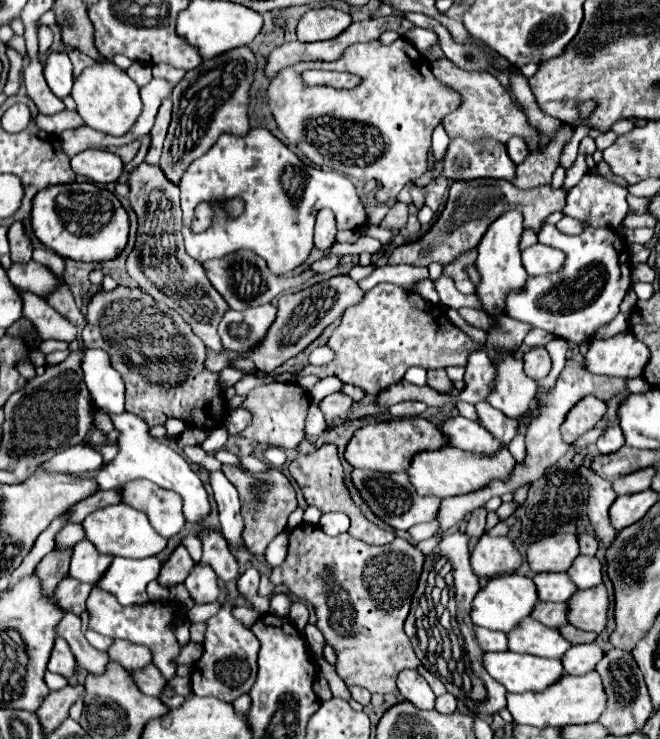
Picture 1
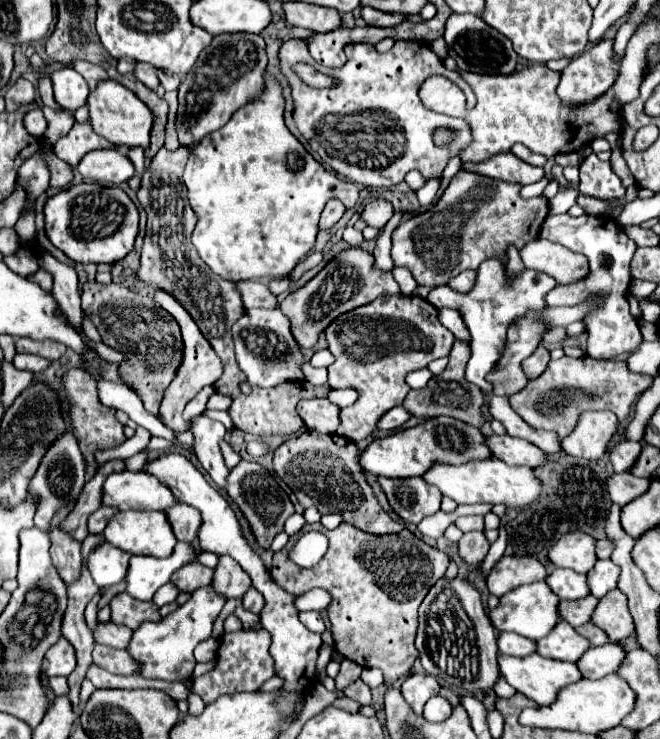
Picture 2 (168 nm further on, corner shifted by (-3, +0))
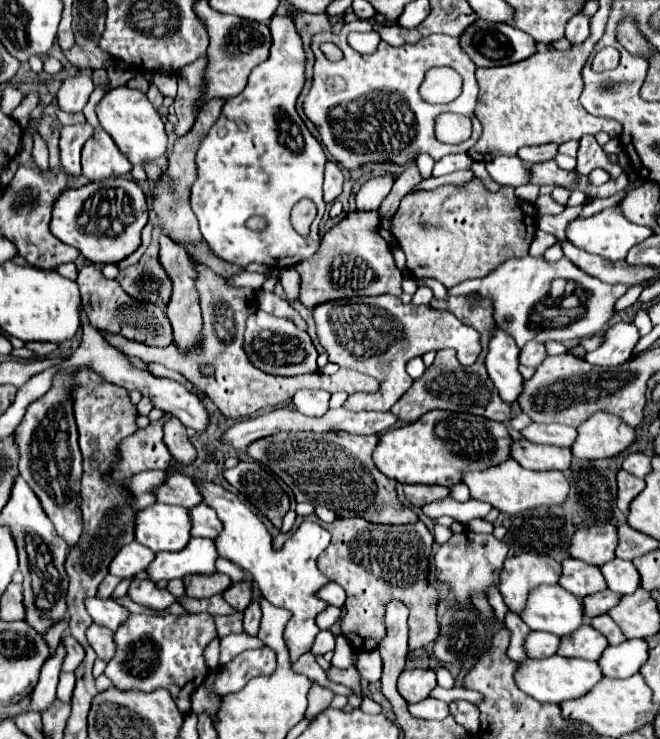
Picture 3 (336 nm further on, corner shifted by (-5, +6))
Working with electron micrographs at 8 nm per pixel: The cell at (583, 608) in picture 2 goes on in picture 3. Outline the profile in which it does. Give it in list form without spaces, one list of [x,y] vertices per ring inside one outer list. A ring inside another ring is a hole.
[[[603,590],[603,592],[597,592],[597,594],[589,594],[585,596],[581,602],[583,602],[583,614],[587,618],[595,618],[595,616],[601,616],[605,614],[611,606],[615,606],[619,602],[621,594],[615,594],[611,590]]]

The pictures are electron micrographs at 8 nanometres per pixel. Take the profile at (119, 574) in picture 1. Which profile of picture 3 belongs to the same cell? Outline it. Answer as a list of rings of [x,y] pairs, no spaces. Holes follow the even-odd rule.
[[[191,538],[179,552],[157,552],[147,566],[147,578],[151,582],[183,578],[187,574],[211,574],[215,572],[215,544],[209,538]]]

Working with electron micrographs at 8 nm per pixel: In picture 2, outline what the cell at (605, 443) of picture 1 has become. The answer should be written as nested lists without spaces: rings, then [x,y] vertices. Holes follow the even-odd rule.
[[[625,440],[625,442],[617,444],[609,454],[615,472],[629,472],[633,468],[633,464],[637,462],[639,452],[641,452],[641,444],[639,442]]]

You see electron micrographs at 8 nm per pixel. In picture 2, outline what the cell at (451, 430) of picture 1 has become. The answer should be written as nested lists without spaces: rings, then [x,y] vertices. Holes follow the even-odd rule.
[[[489,436],[487,446],[491,448],[493,456],[503,460],[511,466],[529,466],[539,468],[547,464],[547,454],[541,452],[537,446],[511,436]]]

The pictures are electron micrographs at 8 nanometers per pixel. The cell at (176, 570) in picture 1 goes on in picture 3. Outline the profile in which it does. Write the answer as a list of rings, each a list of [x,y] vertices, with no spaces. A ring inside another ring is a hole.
[[[213,572],[213,574],[189,574],[183,578],[187,596],[195,596],[195,598],[207,598],[213,594],[221,594],[223,590],[227,590],[227,586],[231,584],[231,578],[227,578],[227,574],[221,572]]]

